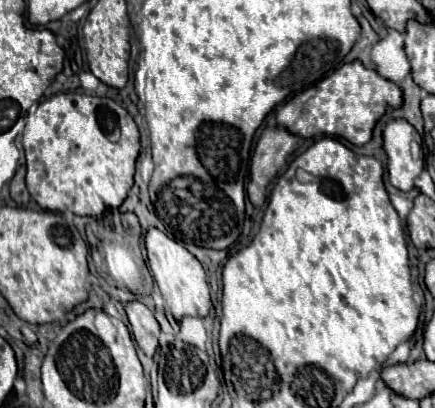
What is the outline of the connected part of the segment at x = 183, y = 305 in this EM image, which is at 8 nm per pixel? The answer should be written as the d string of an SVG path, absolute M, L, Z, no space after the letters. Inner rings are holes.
M150 229L146 233L146 249L148 249L148 263L150 271L160 287L164 301L168 303L176 321L184 317L206 317L212 309L210 301L210 287L206 281L206 273L200 261L186 249L181 241L164 235L158 229Z

